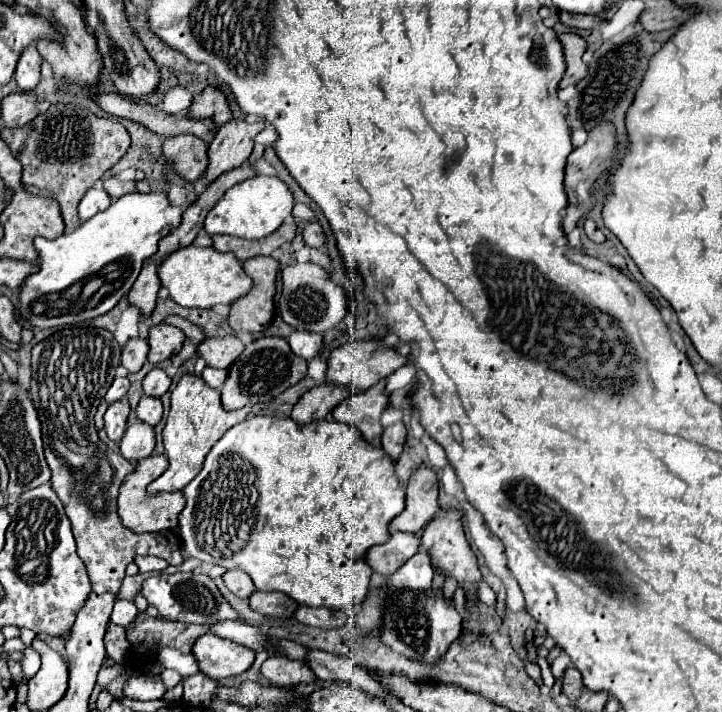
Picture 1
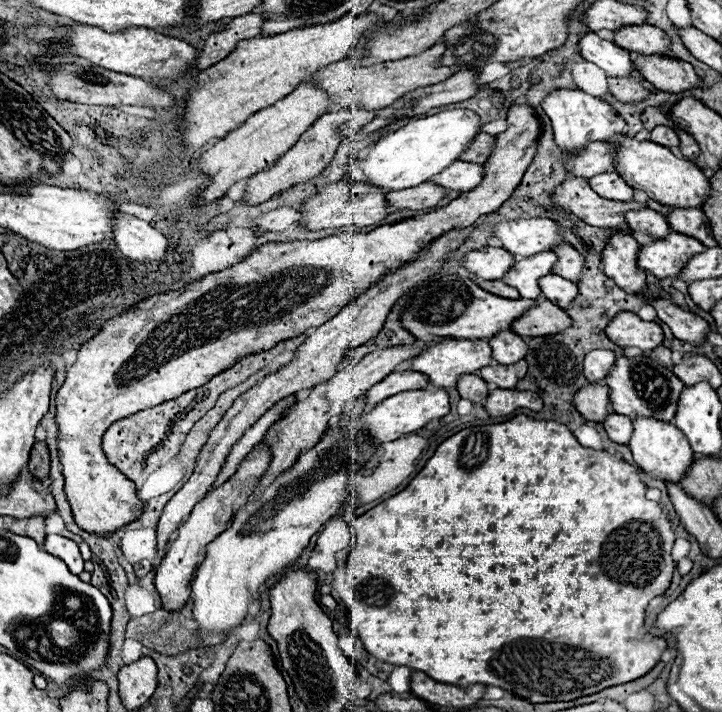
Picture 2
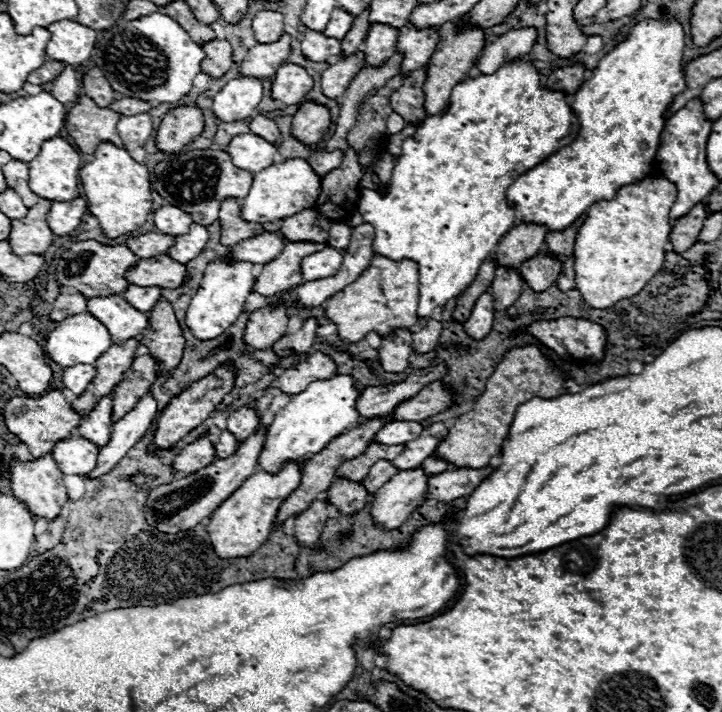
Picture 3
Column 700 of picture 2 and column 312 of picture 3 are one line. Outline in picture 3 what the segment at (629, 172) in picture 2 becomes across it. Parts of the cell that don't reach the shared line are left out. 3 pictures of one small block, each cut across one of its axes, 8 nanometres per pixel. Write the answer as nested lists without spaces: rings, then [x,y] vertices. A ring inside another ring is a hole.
[[[292,158],[284,162],[272,164],[268,170],[260,170],[260,174],[252,176],[252,186],[244,202],[240,204],[242,218],[246,222],[274,222],[286,216],[292,216],[300,210],[312,208],[320,194],[320,176],[310,168],[304,158]]]

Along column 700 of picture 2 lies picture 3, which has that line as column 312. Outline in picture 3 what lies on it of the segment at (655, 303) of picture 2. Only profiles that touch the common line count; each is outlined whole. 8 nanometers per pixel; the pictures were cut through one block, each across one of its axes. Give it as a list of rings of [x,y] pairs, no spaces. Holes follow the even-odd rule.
[[[308,318],[296,334],[292,334],[292,336],[282,336],[282,338],[272,346],[272,350],[274,350],[276,354],[280,354],[280,352],[284,352],[284,350],[290,350],[290,352],[294,352],[294,354],[306,354],[306,352],[310,350],[310,346],[314,344],[314,340],[316,340],[316,328],[318,328],[316,318]]]

